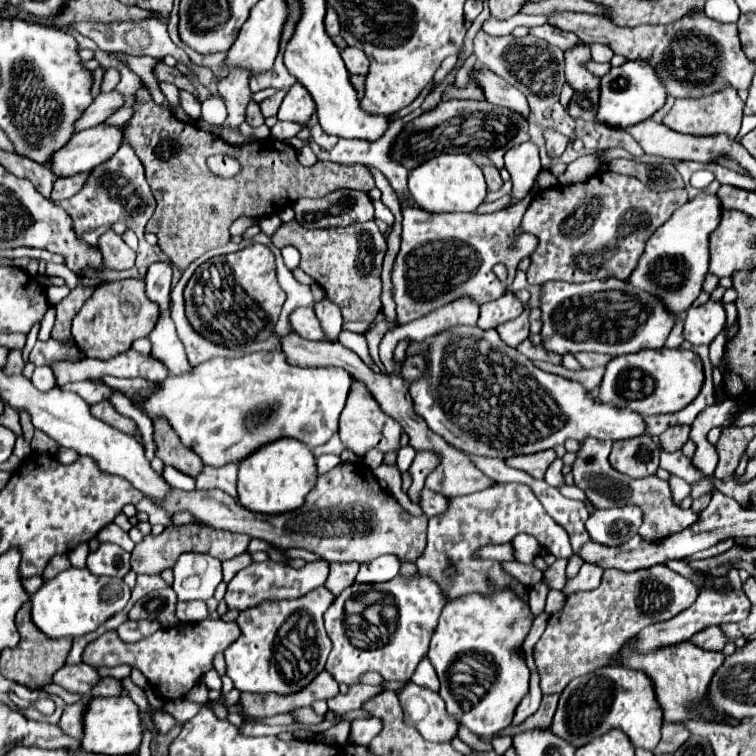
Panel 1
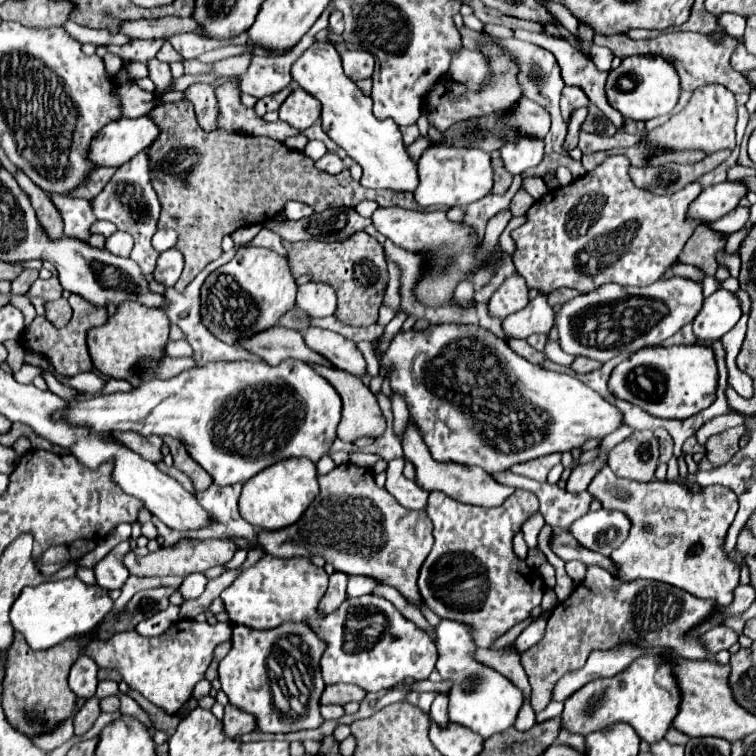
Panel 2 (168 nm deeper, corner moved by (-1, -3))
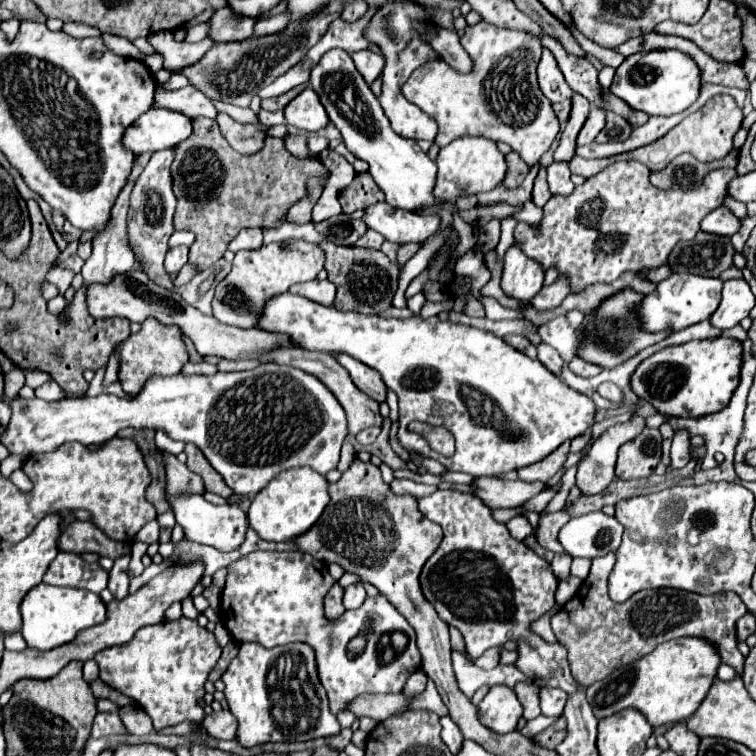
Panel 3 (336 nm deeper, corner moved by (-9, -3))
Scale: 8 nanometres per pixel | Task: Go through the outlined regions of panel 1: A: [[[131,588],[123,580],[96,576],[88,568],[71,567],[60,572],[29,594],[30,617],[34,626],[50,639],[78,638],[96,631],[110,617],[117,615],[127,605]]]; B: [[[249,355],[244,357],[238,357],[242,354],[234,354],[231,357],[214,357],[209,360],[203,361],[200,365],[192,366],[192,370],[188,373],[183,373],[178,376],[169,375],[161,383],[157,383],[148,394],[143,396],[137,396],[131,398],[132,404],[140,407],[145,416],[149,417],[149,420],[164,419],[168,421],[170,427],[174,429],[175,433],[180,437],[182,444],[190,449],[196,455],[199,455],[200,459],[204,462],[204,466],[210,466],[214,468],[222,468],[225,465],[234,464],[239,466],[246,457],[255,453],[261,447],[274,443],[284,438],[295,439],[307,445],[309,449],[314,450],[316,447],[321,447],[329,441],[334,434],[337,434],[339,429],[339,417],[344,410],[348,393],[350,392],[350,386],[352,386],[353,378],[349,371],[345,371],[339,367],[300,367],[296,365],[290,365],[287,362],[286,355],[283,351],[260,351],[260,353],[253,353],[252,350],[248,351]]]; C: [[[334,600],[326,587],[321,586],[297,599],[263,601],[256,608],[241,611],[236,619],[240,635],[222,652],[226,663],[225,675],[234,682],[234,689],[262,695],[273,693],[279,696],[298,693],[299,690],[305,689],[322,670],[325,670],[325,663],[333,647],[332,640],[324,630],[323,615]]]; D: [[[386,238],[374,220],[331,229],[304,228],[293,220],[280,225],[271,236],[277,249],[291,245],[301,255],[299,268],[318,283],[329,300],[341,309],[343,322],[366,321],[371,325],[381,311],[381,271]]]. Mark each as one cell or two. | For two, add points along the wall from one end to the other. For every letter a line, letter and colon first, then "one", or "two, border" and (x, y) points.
A: one
B: one
C: one
D: one

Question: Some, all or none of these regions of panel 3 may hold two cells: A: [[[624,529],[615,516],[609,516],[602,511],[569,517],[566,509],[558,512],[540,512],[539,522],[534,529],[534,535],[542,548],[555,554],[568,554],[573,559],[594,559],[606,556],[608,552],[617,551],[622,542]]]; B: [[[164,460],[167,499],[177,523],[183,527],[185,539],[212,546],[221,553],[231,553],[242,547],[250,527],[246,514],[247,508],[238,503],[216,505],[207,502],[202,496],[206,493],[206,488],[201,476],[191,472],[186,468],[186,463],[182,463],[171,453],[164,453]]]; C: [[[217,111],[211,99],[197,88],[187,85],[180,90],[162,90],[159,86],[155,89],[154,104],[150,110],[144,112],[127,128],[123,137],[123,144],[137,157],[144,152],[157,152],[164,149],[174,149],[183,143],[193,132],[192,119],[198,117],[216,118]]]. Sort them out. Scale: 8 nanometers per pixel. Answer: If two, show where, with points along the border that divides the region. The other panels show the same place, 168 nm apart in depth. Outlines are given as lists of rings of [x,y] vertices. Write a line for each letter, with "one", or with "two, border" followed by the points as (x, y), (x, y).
A: two, border (570, 517), (557, 534), (558, 544), (565, 553)
B: two, border (168, 495), (185, 494), (201, 495)
C: two, border (153, 107), (174, 108), (192, 118)

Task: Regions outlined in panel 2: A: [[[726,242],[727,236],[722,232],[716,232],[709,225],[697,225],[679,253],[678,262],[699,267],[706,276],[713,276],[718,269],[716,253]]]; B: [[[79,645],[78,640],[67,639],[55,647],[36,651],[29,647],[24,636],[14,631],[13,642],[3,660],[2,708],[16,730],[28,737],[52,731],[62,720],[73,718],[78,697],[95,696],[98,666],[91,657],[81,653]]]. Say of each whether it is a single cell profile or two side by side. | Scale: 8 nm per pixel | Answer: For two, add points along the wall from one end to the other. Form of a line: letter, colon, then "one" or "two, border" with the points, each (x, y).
A: one
B: two, border (82, 653), (70, 665), (67, 673), (67, 685), (78, 696)

